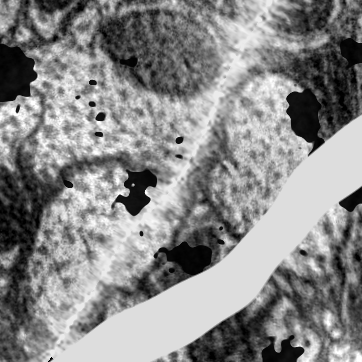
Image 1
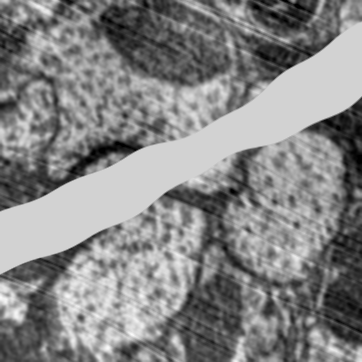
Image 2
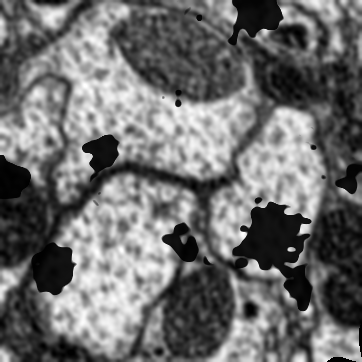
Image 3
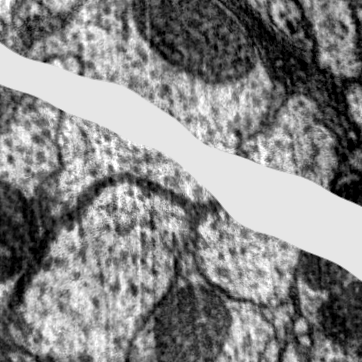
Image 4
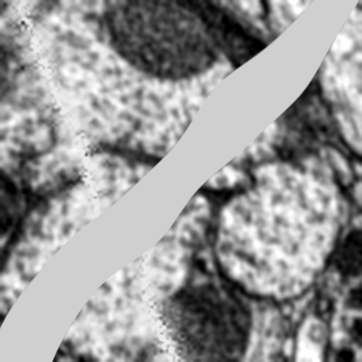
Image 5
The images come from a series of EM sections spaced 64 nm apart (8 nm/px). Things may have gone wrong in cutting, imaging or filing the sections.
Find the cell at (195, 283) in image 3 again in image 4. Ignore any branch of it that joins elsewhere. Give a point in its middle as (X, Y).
(203, 343)

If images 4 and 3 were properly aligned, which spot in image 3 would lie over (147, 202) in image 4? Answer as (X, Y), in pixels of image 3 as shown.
(152, 193)

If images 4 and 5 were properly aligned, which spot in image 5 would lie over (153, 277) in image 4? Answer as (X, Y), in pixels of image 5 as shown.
(168, 273)

